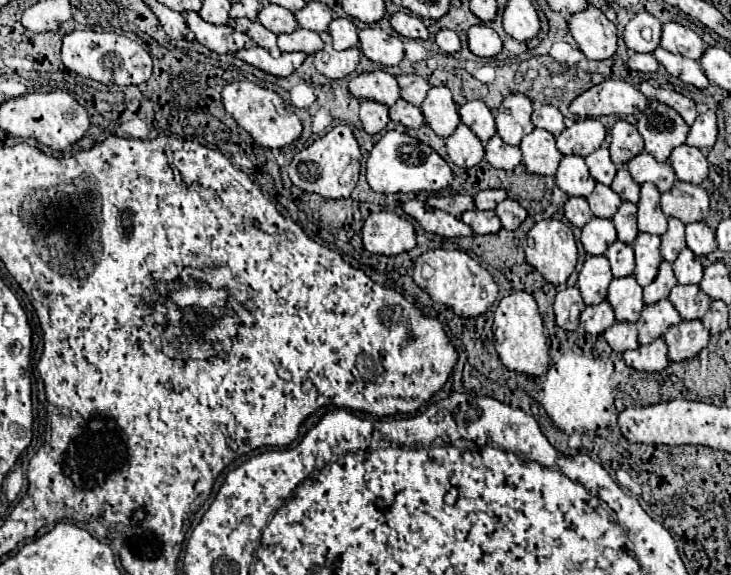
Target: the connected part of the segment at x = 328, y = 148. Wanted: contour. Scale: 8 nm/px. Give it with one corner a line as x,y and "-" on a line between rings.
338,123
324,137
316,139
312,145
308,145
298,155
294,155
292,163
288,165
288,175
290,175
292,183
304,191
318,193
328,199
350,197
352,189
358,183
360,157
362,157
362,153
360,153
358,141
352,135
352,129
344,123

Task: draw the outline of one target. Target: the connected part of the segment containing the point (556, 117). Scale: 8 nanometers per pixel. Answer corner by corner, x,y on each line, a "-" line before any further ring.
536,101
534,103
534,113
532,113
532,123
534,127
546,129
552,135
560,135
560,131
566,127
564,125
564,115
554,107
554,105
546,105

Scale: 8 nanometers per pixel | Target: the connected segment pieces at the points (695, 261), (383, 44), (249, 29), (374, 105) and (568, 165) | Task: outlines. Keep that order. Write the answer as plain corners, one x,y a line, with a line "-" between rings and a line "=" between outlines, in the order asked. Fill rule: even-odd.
688,247
680,251
678,259
674,261
674,275
678,279
678,283
700,283
702,279
702,263
700,257
694,255
=
360,29
360,49
362,53
380,65
398,65
404,57
404,45
398,37
382,31
382,29
=
238,19
238,21
232,21
230,27
234,27
236,31
242,31
246,33
256,45
264,47
266,51
270,51
272,57
278,57
282,51
278,49
276,45
276,35
272,31
268,31
260,21
250,21
250,19
=
362,101
360,103
360,121
366,129
366,133
374,135
388,125
388,107
378,101
=
578,155
562,157
558,173
556,173
556,183
570,197
574,195
588,197
596,185
596,181
590,177
590,171
586,169
584,157
578,157

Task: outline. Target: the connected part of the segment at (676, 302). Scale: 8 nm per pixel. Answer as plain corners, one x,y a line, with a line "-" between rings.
676,285
668,299
678,309
682,319
702,319
712,303
712,299
698,285

